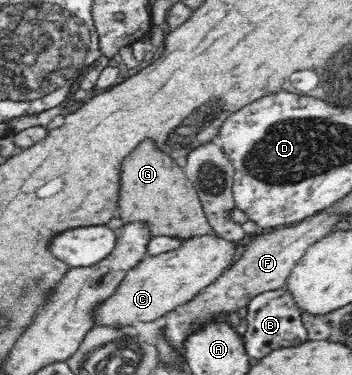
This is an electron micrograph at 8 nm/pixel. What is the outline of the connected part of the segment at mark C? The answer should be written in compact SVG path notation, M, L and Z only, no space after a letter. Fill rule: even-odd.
M199 235L190 240L184 241L180 247L160 255L145 256L138 265L127 273L127 277L120 282L114 295L111 295L106 302L99 307L98 317L95 319L96 326L112 326L121 329L122 326L132 325L138 321L154 321L161 319L168 311L176 309L179 305L194 299L205 287L208 287L215 279L218 279L222 272L232 263L236 255L236 246L239 243L233 240L226 240L214 235Z

